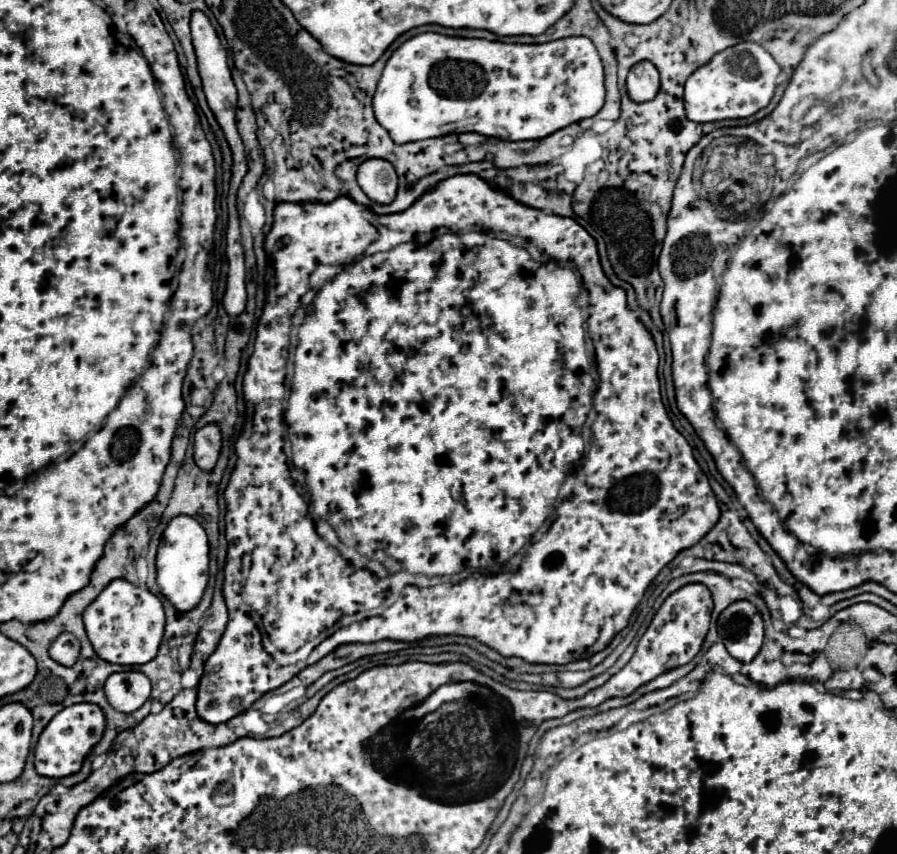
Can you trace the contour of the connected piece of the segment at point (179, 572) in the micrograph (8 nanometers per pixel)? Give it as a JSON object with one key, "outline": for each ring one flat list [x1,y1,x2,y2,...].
{"outline":[[189,515,173,517,163,531,163,545,157,549,157,583,161,593,177,611,193,609,205,591,209,571,209,543,205,529]]}

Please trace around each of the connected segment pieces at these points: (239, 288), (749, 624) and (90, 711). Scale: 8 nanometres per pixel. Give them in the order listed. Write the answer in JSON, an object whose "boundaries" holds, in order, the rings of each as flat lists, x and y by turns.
{"boundaries":[[[233,217,227,227,227,259,229,259,229,273,227,273,227,289,223,295,225,311,235,317,243,313,247,293,245,293,245,265,243,265,243,247,239,237,239,221]],[[731,603,719,615,717,629,725,649,737,661,749,663,759,653,763,643,763,619,753,603]],[[77,703,71,707,65,707,59,711,43,729,39,735,37,747,35,747,35,769,43,777,59,779,73,775,81,769,87,753,93,749,93,745,101,739,105,731,105,717,103,711,93,703]]]}

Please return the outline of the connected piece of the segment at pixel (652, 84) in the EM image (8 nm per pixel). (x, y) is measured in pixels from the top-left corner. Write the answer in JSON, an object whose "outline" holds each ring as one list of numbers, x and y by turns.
{"outline":[[641,61,627,75,627,93,631,101,651,101,659,91,659,71,651,61]]}

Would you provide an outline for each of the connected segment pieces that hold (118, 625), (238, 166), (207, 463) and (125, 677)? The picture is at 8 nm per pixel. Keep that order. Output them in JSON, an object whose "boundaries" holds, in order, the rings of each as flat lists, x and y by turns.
{"boundaries":[[[115,579,83,611,83,623,87,637,101,659,119,665,143,665,157,655,163,639,165,613,161,601,149,589,137,587,127,579]],[[195,11,191,15,191,35,193,35,193,47,195,47,195,55,197,55,197,65,199,65,199,75,203,79,203,93,205,99,219,123,219,127,225,133,225,139,231,147,233,153,233,165,231,165,231,191,237,191,241,185,241,179,247,171,247,159,245,159,245,149,243,143,239,139,237,127,235,127,235,109,237,109,237,89,235,83,231,79,231,71,227,65,227,51,221,47,221,41,213,29,213,25,209,23,207,15,201,11]],[[215,423,205,425,201,429,197,429,195,433,195,463,197,467,201,467,203,471,211,471,217,463,219,451,221,451,221,433,219,427]],[[125,671,113,673,105,681,105,695,109,703,123,713,137,711,151,693,151,683,145,673,141,671]]]}

